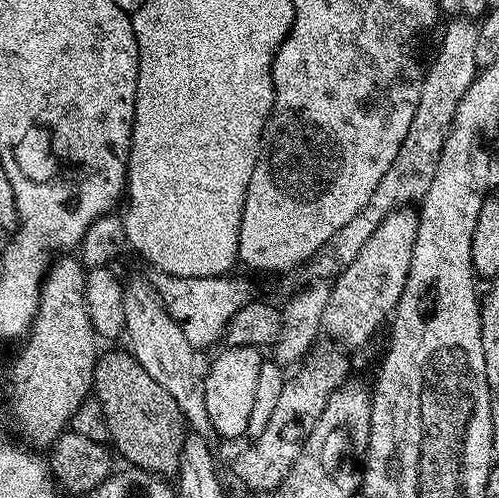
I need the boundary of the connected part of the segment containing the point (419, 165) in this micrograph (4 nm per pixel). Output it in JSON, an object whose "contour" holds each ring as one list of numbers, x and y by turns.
{"contour":[[463,16,456,19,444,30,440,38,440,47,436,50,436,59,427,63,424,80,420,84,420,95,414,112,414,120,410,120,410,132,406,132,406,140,402,140,402,148,398,148,398,156,394,156,394,164,378,180,378,188,374,188,374,196,332,237,330,251,332,258,339,264,347,264,362,252,362,244,374,236,374,230,390,216,390,212,419,203,426,196,426,188,430,188,430,180,434,180,434,172,438,172,438,160,442,156,442,148,446,144,446,136,450,136,450,128,454,124,454,112,458,112,458,104,462,96,466,96,466,88,474,84,478,67,474,60,474,44,478,44,478,26,475,21]]}

